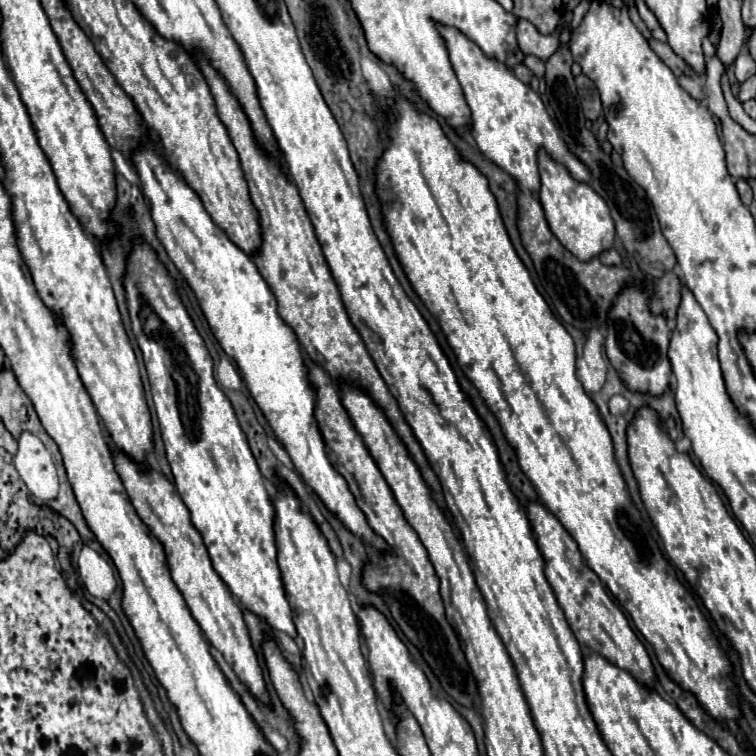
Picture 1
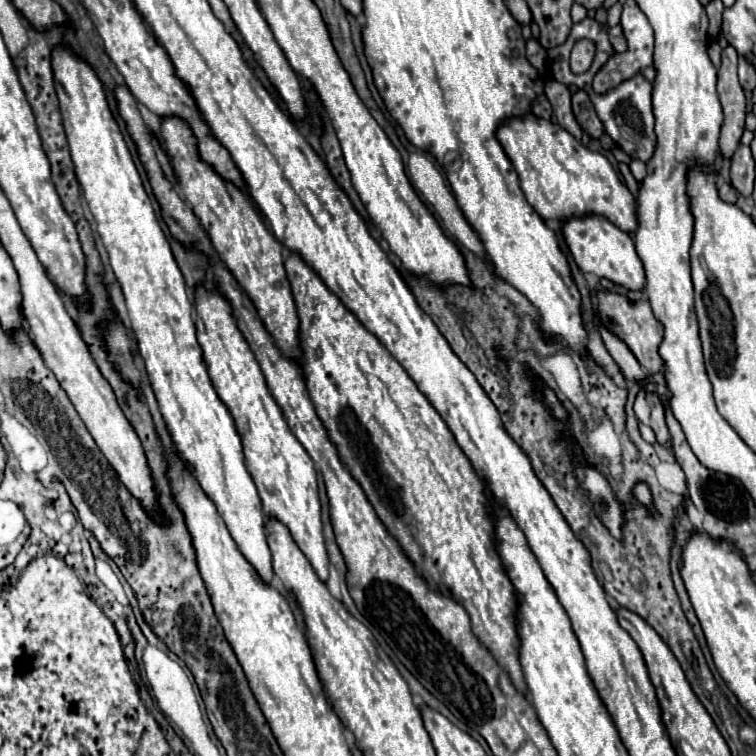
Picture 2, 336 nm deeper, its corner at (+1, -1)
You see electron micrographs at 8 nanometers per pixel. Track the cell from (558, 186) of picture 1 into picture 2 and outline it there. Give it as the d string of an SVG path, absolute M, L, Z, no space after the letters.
M587 214L567 218L563 222L563 238L581 272L597 274L599 278L607 278L629 290L641 290L645 286L643 264L635 252L633 238L627 232L619 230L615 224L611 224L605 216Z

